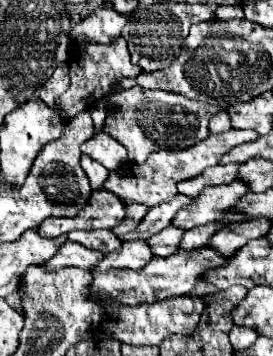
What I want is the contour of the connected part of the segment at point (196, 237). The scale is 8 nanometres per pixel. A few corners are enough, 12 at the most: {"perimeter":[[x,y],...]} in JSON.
{"perimeter":[[230,221],[202,225],[184,233],[180,249],[208,247],[208,239],[216,229]]}

